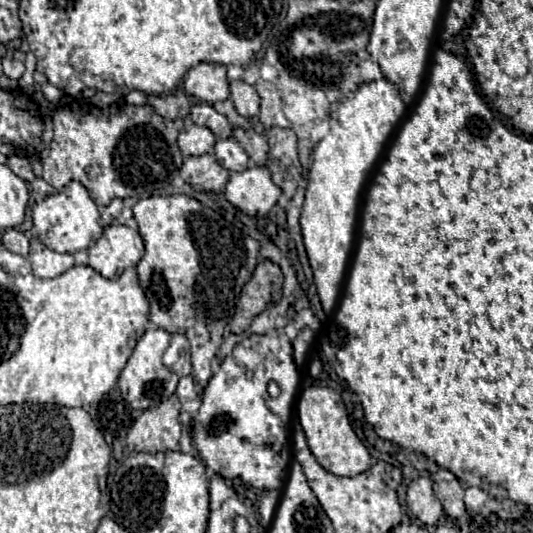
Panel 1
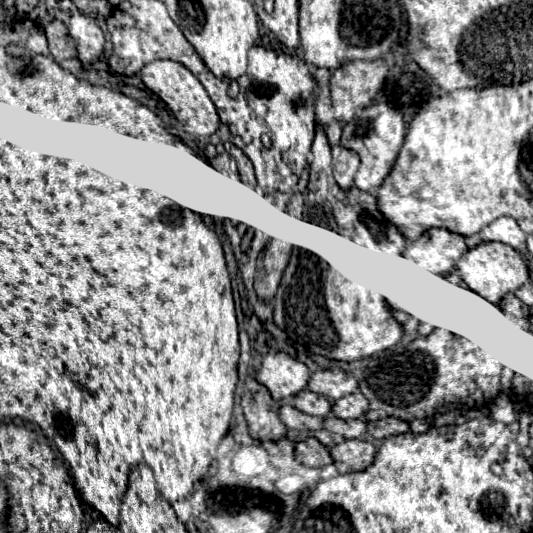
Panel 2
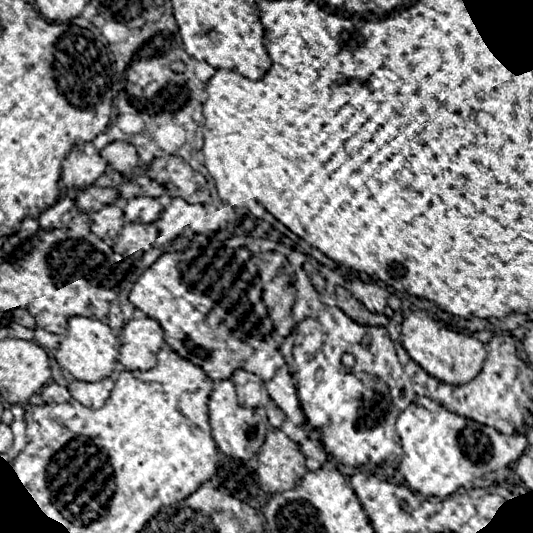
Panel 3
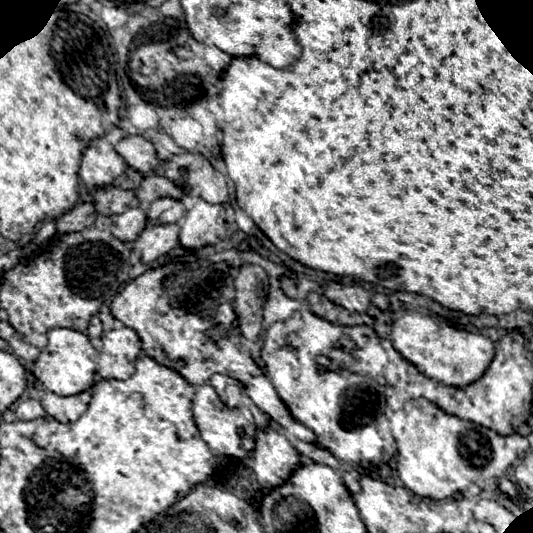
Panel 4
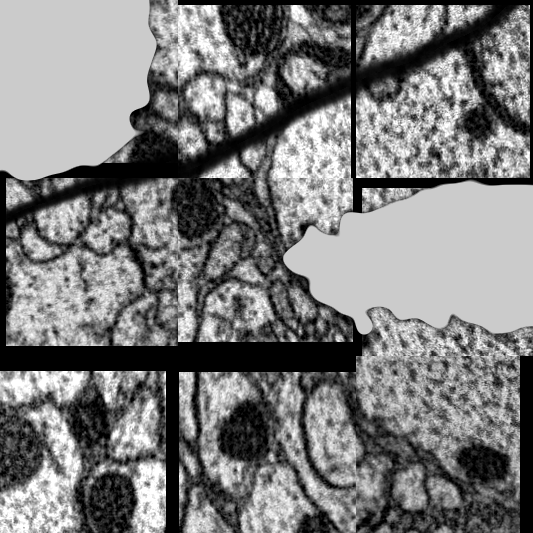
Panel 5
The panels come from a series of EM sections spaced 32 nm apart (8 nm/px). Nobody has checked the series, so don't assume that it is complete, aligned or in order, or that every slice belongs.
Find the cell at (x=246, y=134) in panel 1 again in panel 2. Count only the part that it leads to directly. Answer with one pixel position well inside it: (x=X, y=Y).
(x=297, y=421)

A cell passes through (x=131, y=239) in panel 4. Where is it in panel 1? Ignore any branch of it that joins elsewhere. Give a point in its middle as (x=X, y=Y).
(x=195, y=141)

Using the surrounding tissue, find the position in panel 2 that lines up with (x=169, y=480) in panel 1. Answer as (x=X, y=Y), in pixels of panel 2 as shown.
(x=335, y=38)

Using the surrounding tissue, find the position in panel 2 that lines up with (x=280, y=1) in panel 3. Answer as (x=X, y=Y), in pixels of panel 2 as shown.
(x=99, y=509)

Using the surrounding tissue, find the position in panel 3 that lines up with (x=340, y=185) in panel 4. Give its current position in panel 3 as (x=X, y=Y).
(x=352, y=180)

